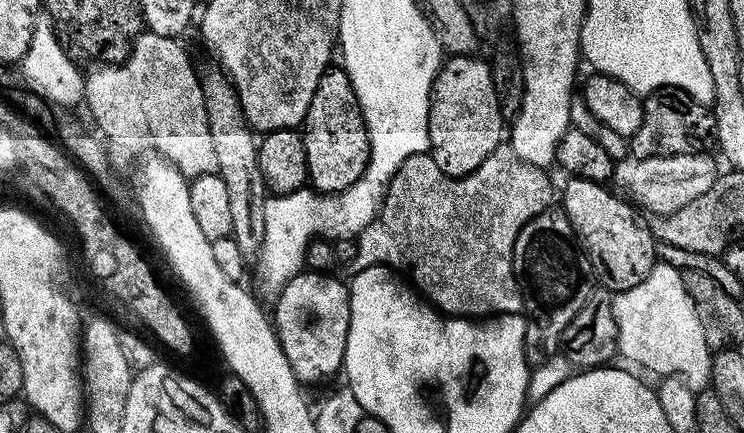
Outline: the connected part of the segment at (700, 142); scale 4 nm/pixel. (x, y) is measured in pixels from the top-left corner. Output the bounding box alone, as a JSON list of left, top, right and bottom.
[630,88,716,161]

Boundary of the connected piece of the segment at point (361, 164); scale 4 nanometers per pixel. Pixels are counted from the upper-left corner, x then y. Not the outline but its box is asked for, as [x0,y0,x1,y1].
[302,66,370,193]

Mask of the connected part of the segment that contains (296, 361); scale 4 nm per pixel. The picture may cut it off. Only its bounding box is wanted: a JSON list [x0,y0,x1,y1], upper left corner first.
[274,270,350,385]

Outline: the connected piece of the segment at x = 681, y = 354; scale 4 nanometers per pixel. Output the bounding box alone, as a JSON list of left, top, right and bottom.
[612,262,714,393]

